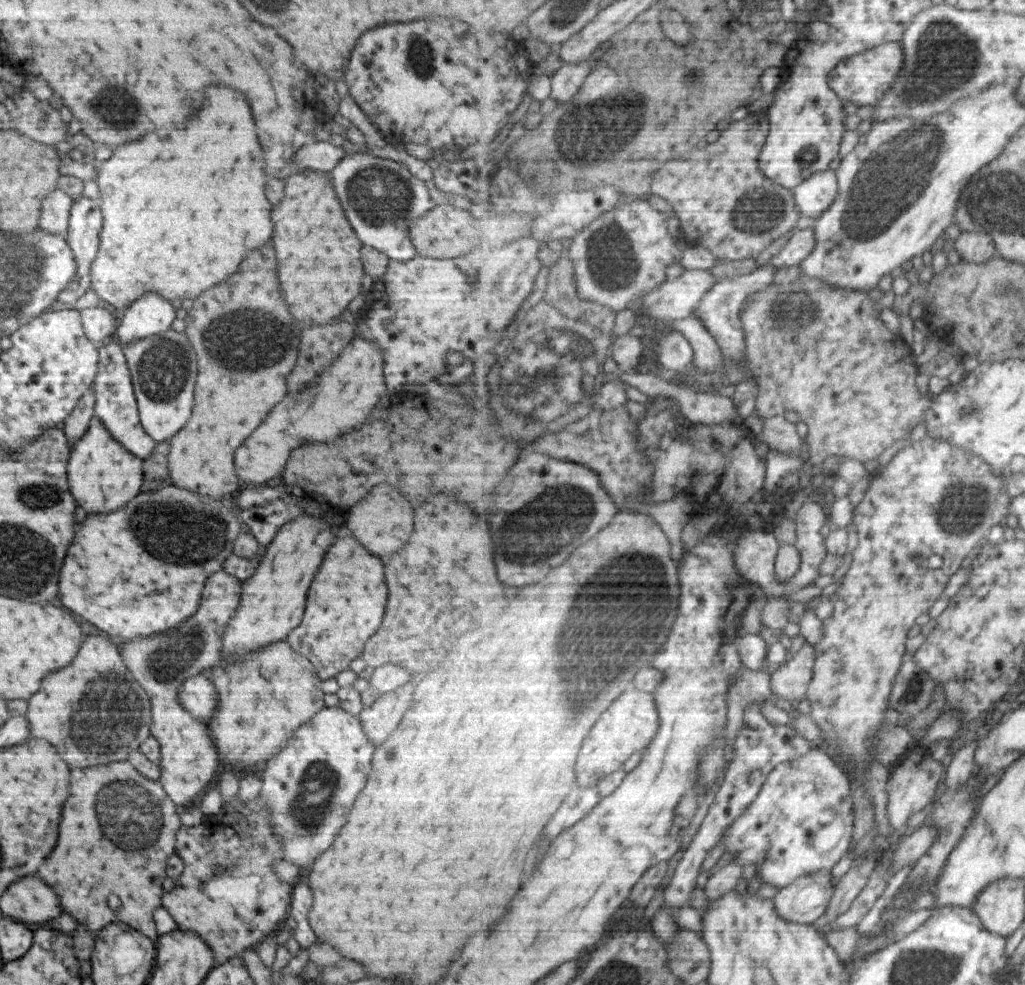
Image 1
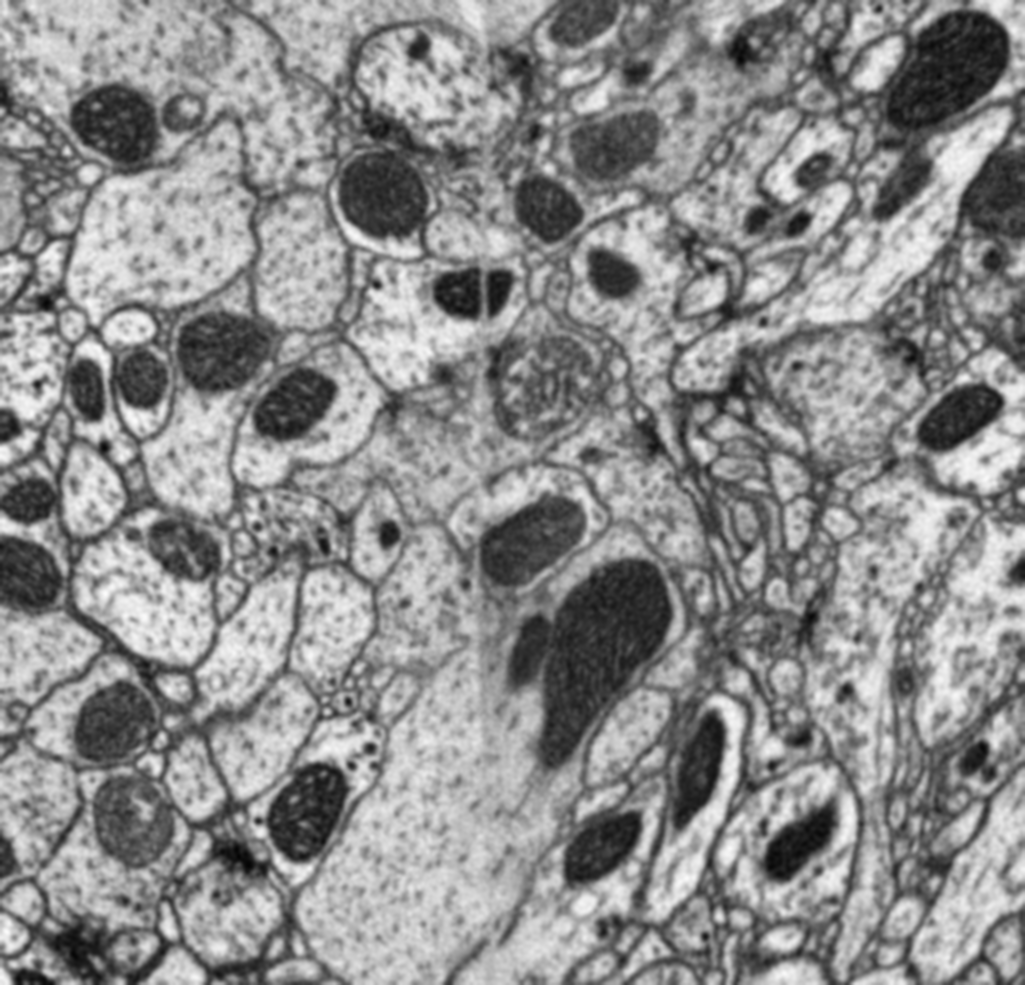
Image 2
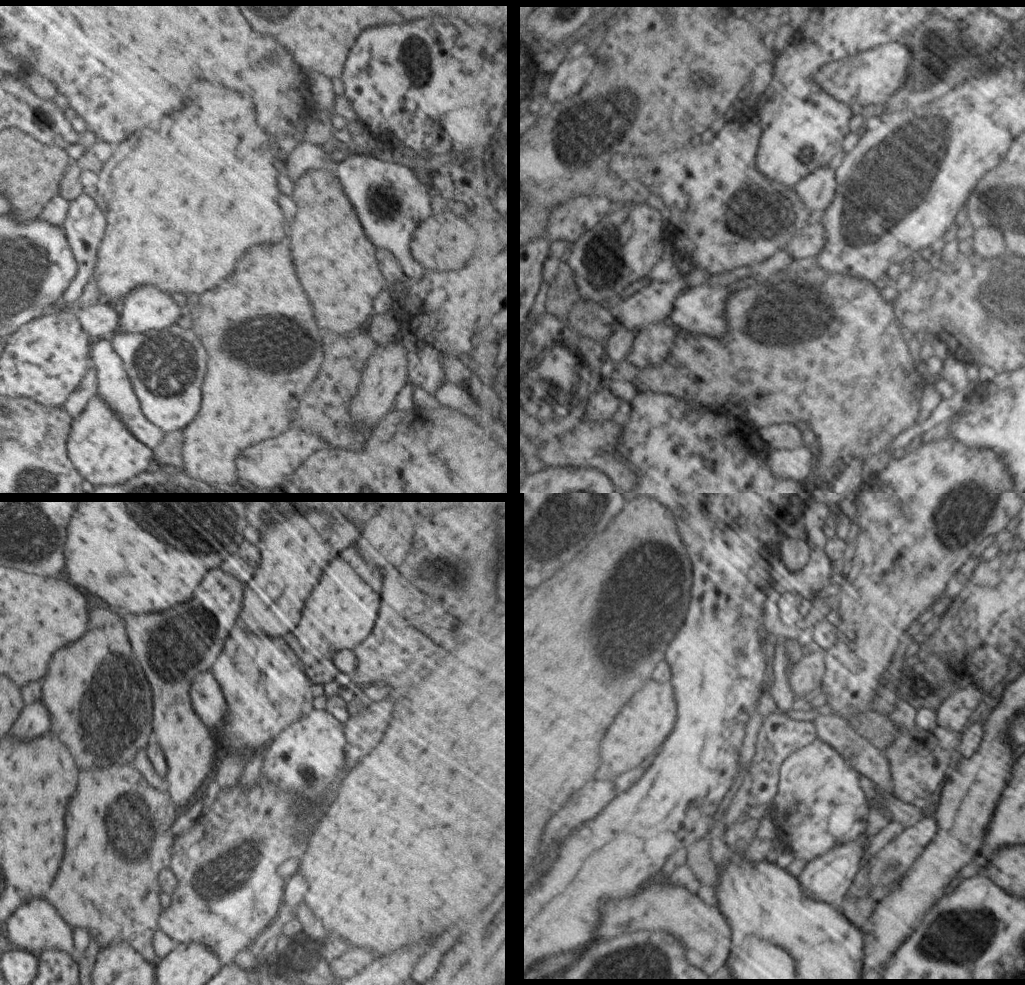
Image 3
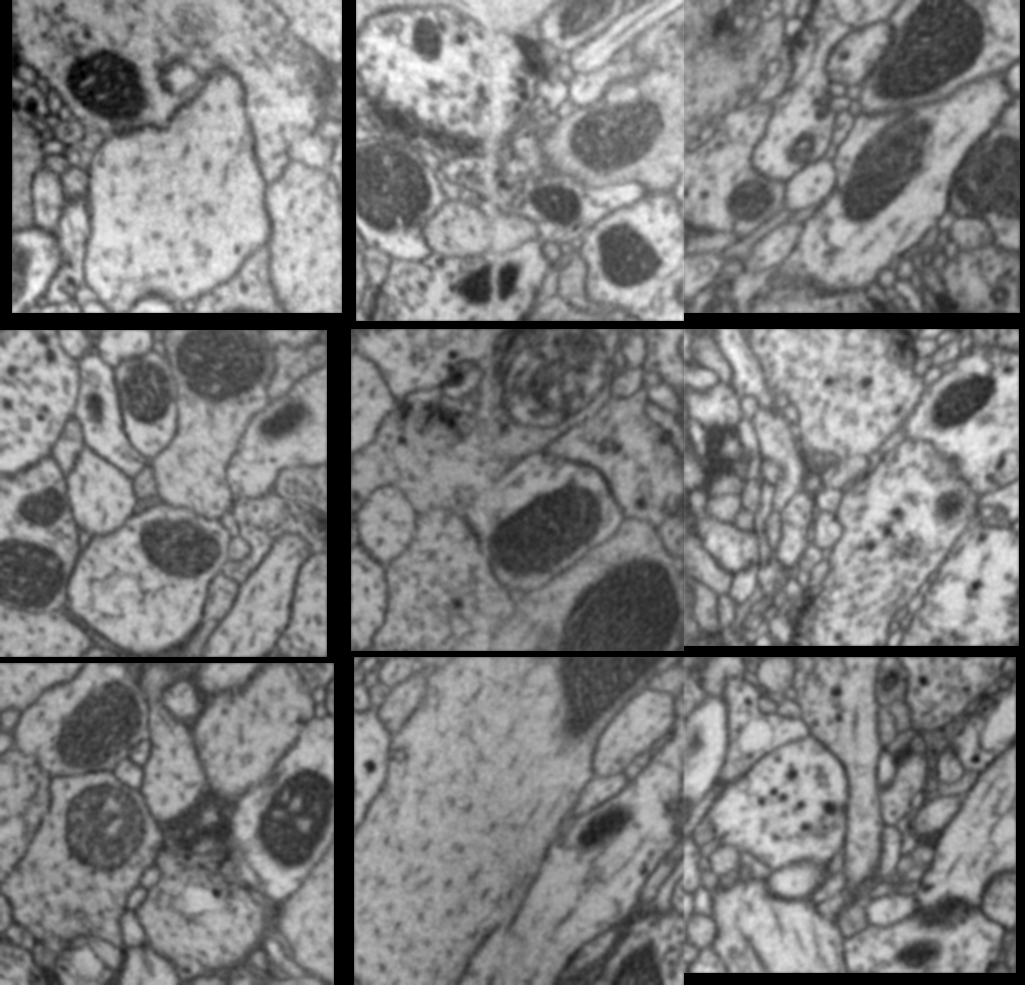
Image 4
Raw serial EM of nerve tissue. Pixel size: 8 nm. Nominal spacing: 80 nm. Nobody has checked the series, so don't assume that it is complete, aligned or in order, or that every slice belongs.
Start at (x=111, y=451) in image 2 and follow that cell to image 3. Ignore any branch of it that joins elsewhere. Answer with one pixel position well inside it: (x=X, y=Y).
(x=114, y=389)

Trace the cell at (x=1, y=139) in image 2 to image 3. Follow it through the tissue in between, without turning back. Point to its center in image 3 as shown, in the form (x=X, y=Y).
(x=1, y=104)

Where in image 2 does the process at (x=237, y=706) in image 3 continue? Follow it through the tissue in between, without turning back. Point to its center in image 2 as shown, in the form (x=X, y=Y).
(x=251, y=752)

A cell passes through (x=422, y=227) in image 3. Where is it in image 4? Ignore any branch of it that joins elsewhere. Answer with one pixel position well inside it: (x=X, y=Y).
(x=459, y=229)

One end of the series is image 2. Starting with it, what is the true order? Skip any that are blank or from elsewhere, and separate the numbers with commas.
2, 4, 1, 3

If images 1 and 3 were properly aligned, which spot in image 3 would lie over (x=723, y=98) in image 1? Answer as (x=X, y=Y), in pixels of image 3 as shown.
(x=719, y=95)

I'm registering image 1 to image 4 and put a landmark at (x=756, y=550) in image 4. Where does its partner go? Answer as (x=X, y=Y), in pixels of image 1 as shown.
(x=770, y=552)

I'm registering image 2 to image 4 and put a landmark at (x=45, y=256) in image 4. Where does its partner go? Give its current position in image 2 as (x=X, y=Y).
(x=31, y=267)

